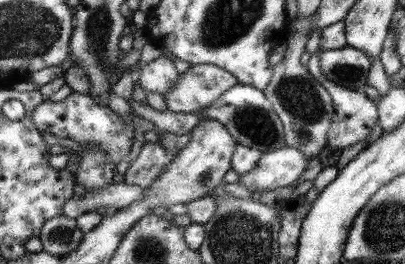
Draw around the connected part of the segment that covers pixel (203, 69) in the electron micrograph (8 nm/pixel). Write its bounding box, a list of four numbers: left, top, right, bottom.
[163,64,238,116]

